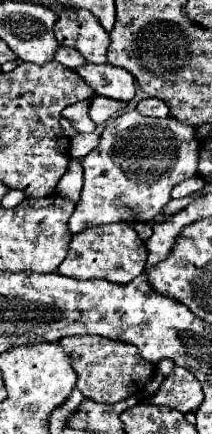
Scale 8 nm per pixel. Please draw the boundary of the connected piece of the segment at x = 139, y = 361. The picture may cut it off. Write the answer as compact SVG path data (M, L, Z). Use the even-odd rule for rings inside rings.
M67 336L59 342L77 372L77 388L93 402L117 404L129 396L141 396L145 384L155 376L155 364L141 358L137 346L113 342L105 336Z

